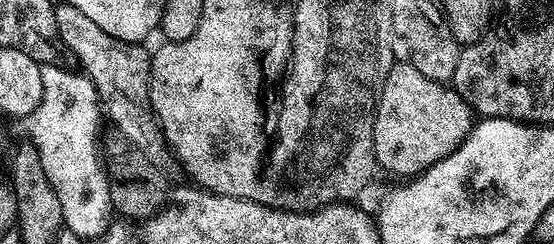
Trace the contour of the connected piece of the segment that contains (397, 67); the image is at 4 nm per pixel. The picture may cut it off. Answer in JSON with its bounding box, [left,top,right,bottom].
[373,62,473,176]

